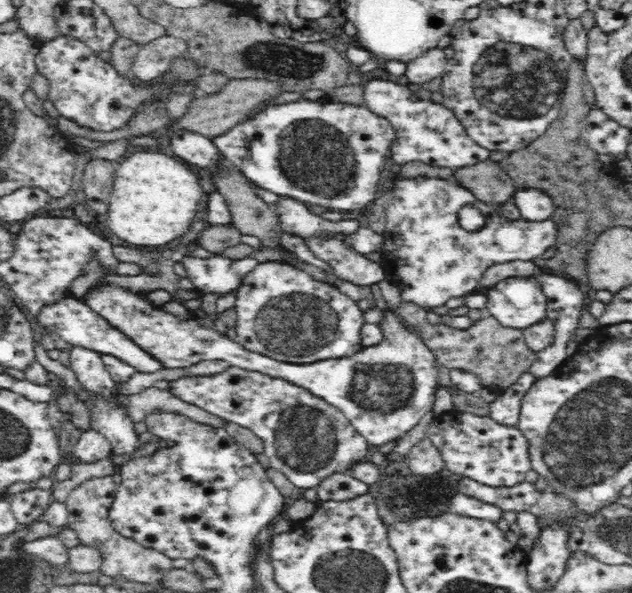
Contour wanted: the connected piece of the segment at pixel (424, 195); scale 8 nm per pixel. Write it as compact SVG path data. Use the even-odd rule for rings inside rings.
M416 176L396 183L392 194L394 199L386 210L386 230L381 235L384 239L383 248L380 250L383 255L383 268L388 278L400 287L404 301L414 302L426 311L434 306L445 305L451 298L483 292L485 287L481 280L491 266L515 260L531 260L535 256L539 258L556 240L556 225L552 220L531 223L524 219L508 220L499 217L499 205L479 200L465 184L453 184L449 182L449 178ZM469 205L479 208L485 216L485 226L478 232L466 232L458 224L457 212Z

